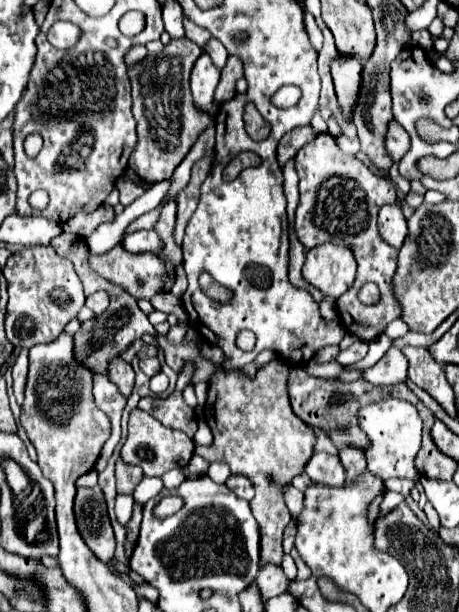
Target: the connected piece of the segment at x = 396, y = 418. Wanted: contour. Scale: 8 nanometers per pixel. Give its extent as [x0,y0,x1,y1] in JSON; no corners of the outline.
[358,400,422,480]

